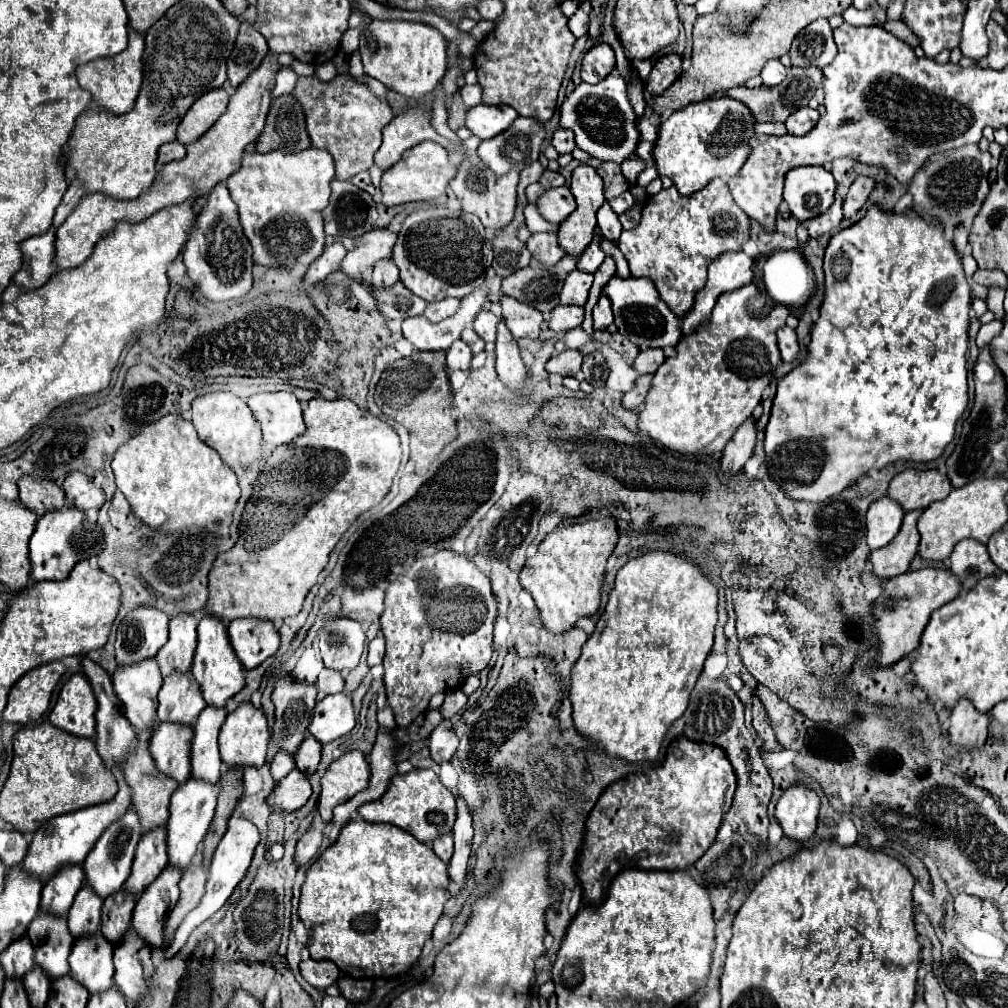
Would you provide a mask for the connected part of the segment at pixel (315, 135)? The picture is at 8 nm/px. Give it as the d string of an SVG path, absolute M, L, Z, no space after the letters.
M337 75L329 83L317 77L299 77L293 95L305 111L311 143L333 155L337 179L351 179L373 165L373 155L381 147L381 129L393 119L385 99L373 95L365 83L357 83L351 75Z

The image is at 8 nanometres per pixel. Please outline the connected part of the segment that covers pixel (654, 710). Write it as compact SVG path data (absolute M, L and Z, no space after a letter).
M651 551L639 559L631 559L627 565L623 565L617 573L617 579L615 579L615 587L609 595L609 601L605 605L605 611L601 613L597 625L595 625L595 631L589 635L587 643L583 645L583 653L581 657L575 661L573 669L571 669L571 687L569 687L569 699L573 703L573 723L575 723L575 729L591 739L607 757L619 757L619 759L625 759L629 763L643 763L643 761L657 761L659 759L659 751L661 751L661 743L669 731L669 727L673 725L673 721L677 721L687 705L689 705L689 695L695 687L695 681L703 669L703 663L713 647L713 629L715 629L715 621L717 621L717 587L707 579L705 571L683 559L683 557L677 557L677 555L671 555L671 553L663 553L663 551Z

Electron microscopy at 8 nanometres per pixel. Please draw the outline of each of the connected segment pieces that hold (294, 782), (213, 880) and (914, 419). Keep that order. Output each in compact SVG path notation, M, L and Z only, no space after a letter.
M293 769L285 779L279 781L279 785L273 789L273 793L267 797L271 807L281 807L287 811L297 811L307 803L311 795L311 785L307 781L307 775L303 771Z
M231 817L231 819L229 819L227 833L223 835L221 843L217 845L215 855L213 855L213 861L211 861L211 867L209 867L207 891L205 891L201 903L199 903L199 905L185 917L185 921L179 925L173 943L165 949L165 959L171 959L171 957L185 945L187 937L191 935L191 931L193 931L197 925L201 925L205 919L209 919L215 911L219 911L219 909L223 907L223 903L231 897L233 889L241 883L241 879L243 879L245 873L247 873L247 867L251 865L251 857L253 857L253 851L255 851L257 843L259 843L259 831L257 831L257 827L255 827L251 821L247 821L247 819L243 819L243 817Z
M877 205L869 207L867 215L855 225L839 231L831 237L825 251L825 297L819 309L819 319L811 327L811 343L807 345L809 353L803 363L791 369L785 377L777 381L777 393L773 399L769 423L765 427L765 463L771 479L783 489L783 493L795 501L819 503L825 501L843 489L851 487L859 477L867 475L871 469L883 469L889 463L899 459L905 461L933 461L943 455L945 447L955 437L955 425L963 411L967 409L967 329L969 329L969 309L971 309L971 287L961 269L961 259L953 249L951 241L943 239L943 229L933 223L933 219L923 217L905 217L879 209Z

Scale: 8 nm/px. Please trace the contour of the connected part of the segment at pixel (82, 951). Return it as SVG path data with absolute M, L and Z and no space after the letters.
M101 931L79 935L69 955L71 975L87 987L89 993L107 991L113 985L113 943L101 935Z

